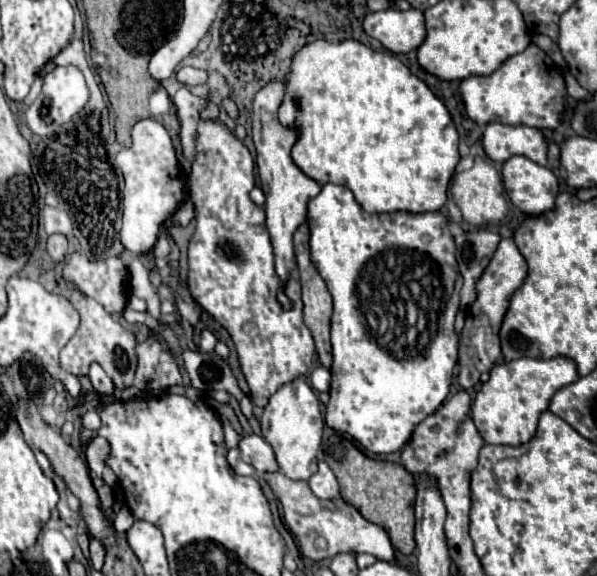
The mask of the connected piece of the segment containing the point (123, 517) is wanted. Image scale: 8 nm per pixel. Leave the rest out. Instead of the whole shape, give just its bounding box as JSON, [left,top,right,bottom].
[114,506,134,532]

